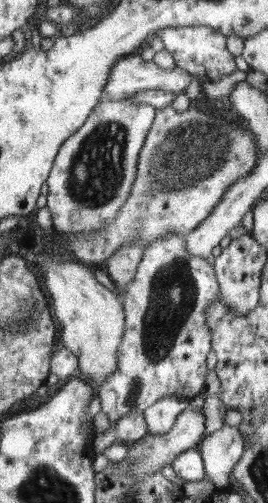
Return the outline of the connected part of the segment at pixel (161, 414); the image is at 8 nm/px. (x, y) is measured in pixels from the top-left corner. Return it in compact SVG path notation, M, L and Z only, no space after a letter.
M166 396L157 401L156 404L144 411L149 434L170 434L176 420L188 407L188 400L185 397Z

